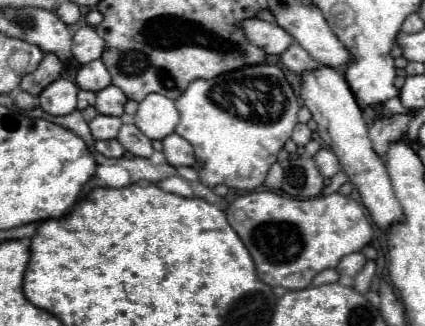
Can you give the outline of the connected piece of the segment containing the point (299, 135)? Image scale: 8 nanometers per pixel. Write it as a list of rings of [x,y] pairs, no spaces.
[[[297,123],[295,131],[293,131],[293,137],[291,137],[299,147],[305,147],[309,141],[311,141],[311,129],[307,125],[301,125]]]

